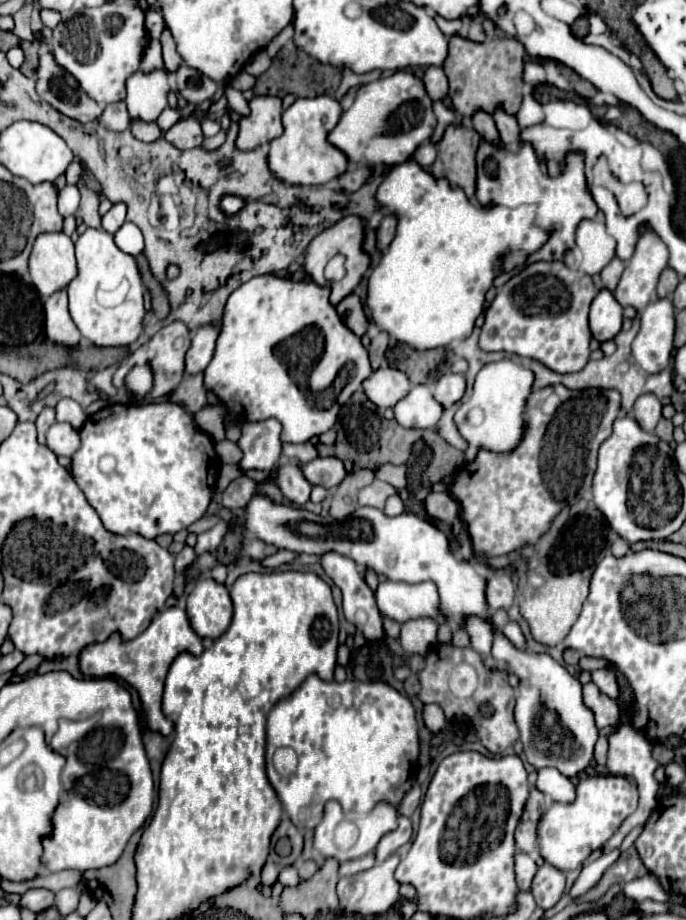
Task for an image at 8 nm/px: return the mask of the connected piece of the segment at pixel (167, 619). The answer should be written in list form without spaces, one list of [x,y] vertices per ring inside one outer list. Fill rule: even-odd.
[[[171,606],[161,610],[151,624],[147,626],[145,632],[141,632],[133,640],[121,640],[117,632],[113,632],[105,642],[95,642],[91,646],[85,646],[79,652],[79,670],[85,676],[119,676],[127,684],[131,684],[141,698],[145,716],[147,716],[147,726],[155,732],[161,732],[163,736],[173,732],[173,722],[167,720],[161,712],[161,696],[163,696],[163,684],[167,676],[167,668],[175,660],[177,654],[181,652],[191,652],[199,656],[203,652],[203,640],[193,632],[189,618],[183,608]]]

